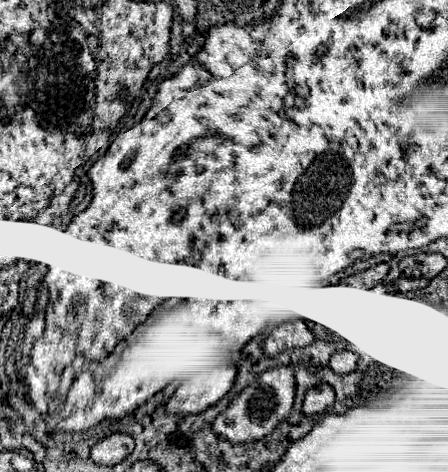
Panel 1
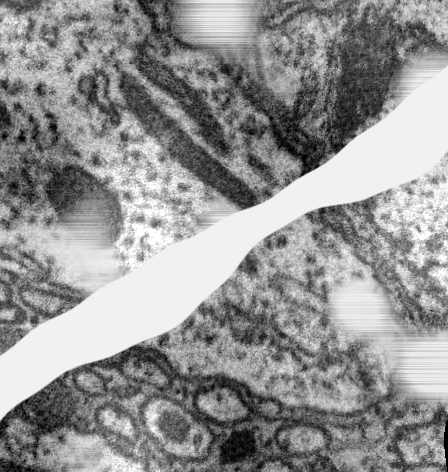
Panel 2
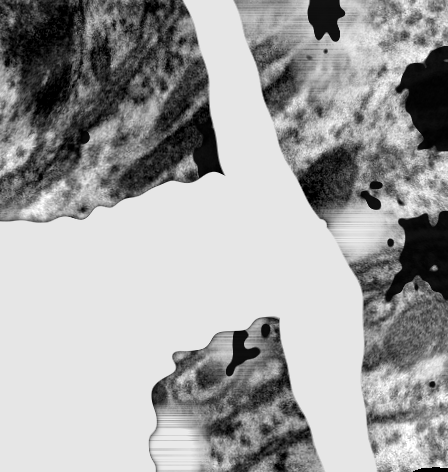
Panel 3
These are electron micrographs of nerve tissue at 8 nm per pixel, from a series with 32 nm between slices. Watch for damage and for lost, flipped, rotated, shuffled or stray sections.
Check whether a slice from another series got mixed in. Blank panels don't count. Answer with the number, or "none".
none

